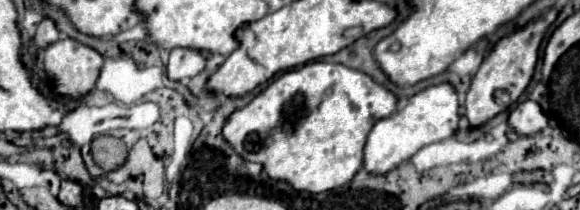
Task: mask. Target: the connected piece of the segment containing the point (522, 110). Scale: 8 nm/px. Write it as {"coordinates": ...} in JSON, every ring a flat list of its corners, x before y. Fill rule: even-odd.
{"coordinates":[[534,100,520,102,514,110,510,110,508,126,520,134,520,136,534,136,540,130,546,128,546,116,542,114,542,108]]}

